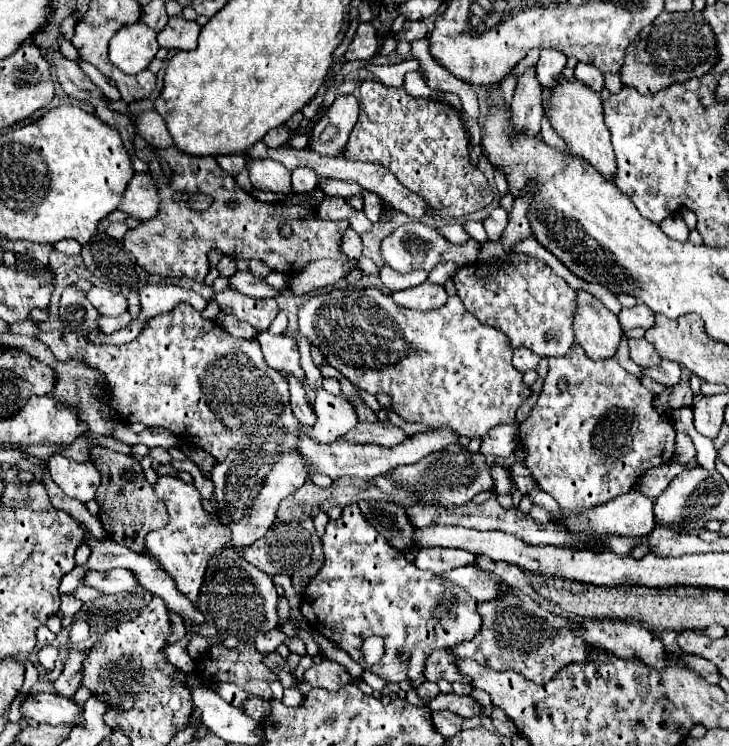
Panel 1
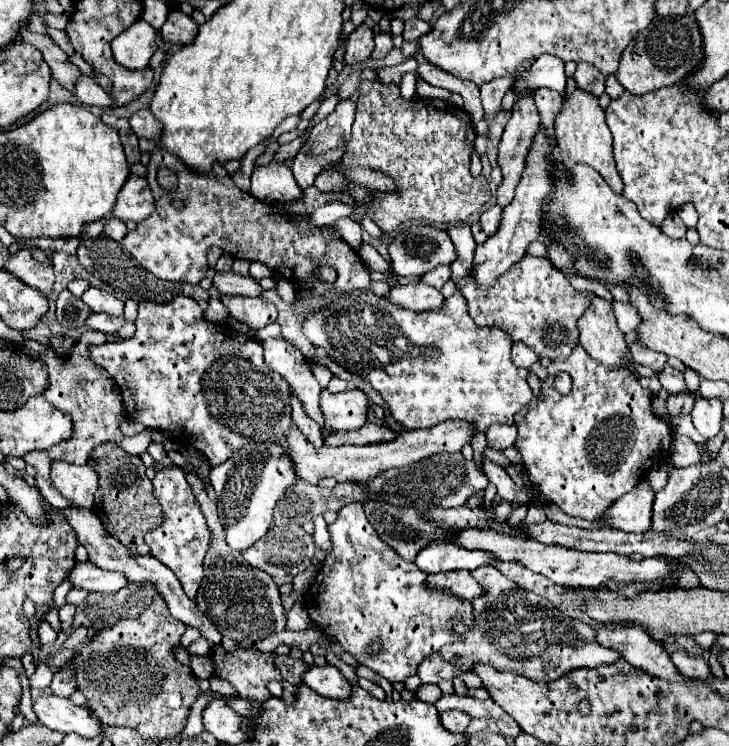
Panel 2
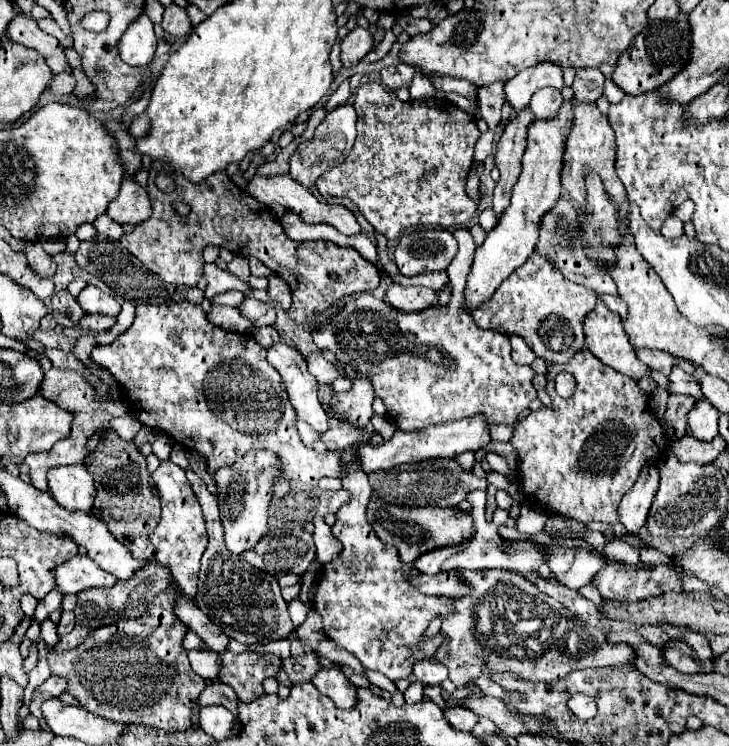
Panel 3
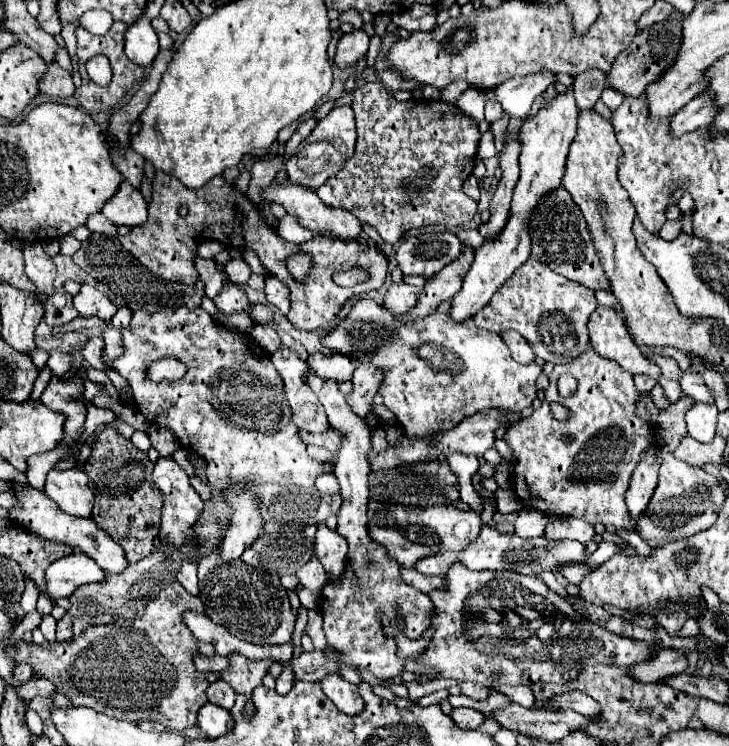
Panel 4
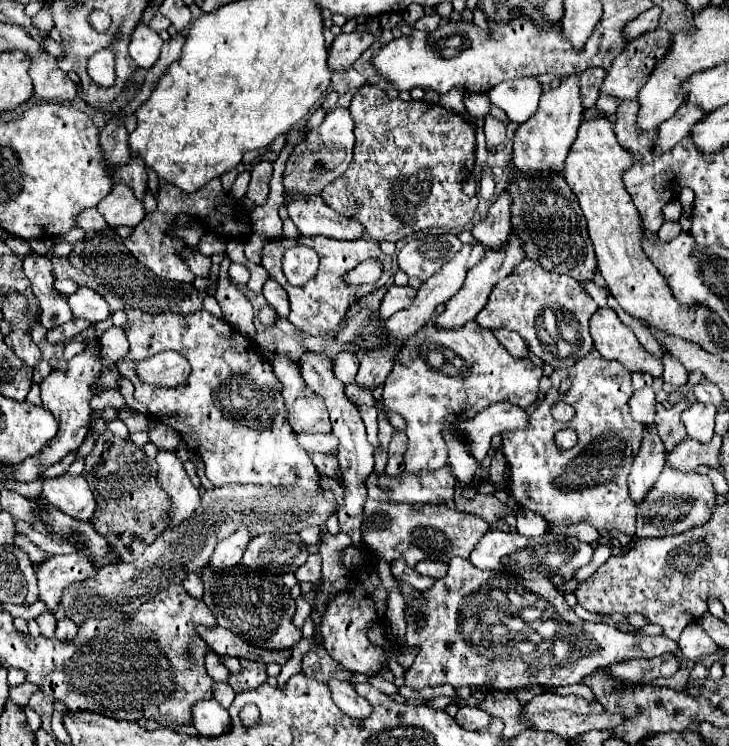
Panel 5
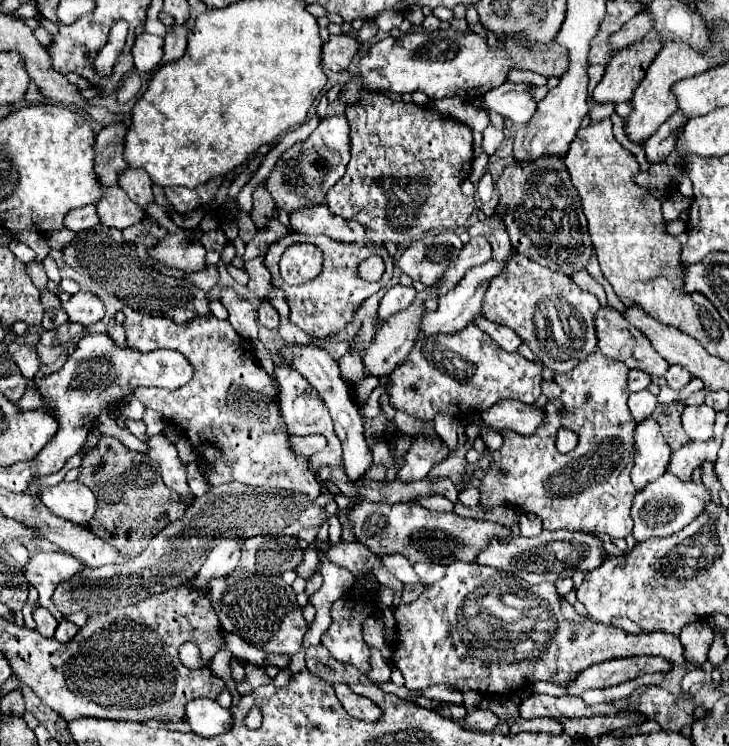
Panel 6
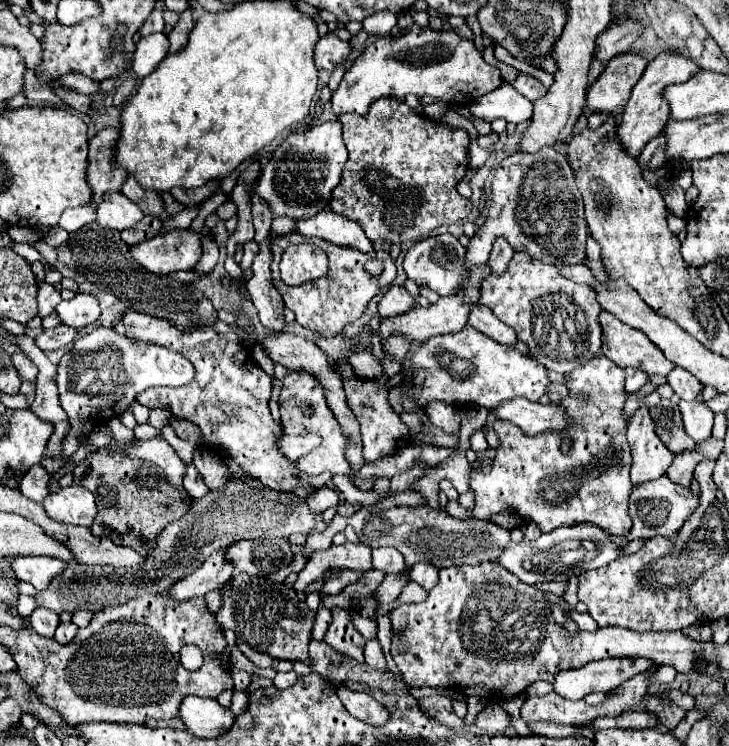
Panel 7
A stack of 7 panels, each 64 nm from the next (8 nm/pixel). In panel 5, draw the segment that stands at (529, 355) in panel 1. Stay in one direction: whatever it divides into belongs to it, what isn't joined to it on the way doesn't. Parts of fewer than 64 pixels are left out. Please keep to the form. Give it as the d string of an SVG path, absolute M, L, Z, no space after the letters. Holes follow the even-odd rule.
M494 328L492 334L498 338L498 342L516 358L526 358L526 342L520 338L518 332L512 332L512 330L506 330L506 328Z

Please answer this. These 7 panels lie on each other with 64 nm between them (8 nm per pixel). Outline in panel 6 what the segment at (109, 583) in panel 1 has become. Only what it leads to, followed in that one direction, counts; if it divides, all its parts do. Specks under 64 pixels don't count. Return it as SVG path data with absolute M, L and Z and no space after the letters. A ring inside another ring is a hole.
M36 552L34 556L30 556L30 562L22 568L22 574L26 582L38 590L40 606L50 610L56 616L56 620L61 623L66 617L50 602L52 590L56 584L62 582L62 578L78 574L82 568L84 564L80 564L76 558L64 552Z

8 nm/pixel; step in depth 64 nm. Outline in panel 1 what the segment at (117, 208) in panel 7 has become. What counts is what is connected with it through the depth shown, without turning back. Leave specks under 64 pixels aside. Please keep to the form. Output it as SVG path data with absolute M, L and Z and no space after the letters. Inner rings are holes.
M134 174L132 180L128 182L128 188L124 190L118 210L142 222L156 216L156 208L158 208L156 184L152 184L152 178L148 174Z

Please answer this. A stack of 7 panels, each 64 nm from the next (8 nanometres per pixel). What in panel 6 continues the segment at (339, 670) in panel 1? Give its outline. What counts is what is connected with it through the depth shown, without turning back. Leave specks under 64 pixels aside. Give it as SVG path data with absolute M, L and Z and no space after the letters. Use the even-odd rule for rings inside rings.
M336 684L334 690L336 690L336 696L340 698L344 710L346 710L352 718L366 720L366 722L376 722L376 720L382 718L382 716L380 716L382 710L380 710L370 698L354 694L346 684Z

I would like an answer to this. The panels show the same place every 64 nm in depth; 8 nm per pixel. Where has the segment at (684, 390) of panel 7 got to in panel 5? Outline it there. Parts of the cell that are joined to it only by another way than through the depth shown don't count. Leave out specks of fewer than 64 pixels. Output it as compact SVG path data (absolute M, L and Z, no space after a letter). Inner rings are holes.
M664 356L662 362L664 362L664 382L668 382L668 384L672 384L676 388L684 386L684 382L688 380L688 370L674 358Z

